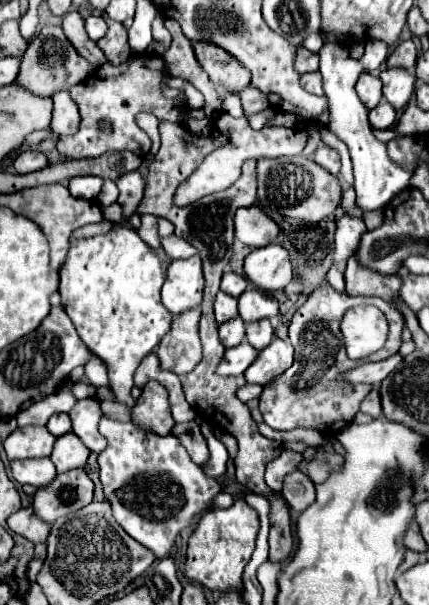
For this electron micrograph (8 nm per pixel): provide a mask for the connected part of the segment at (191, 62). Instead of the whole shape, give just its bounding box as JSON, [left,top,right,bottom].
[162,19,221,119]

